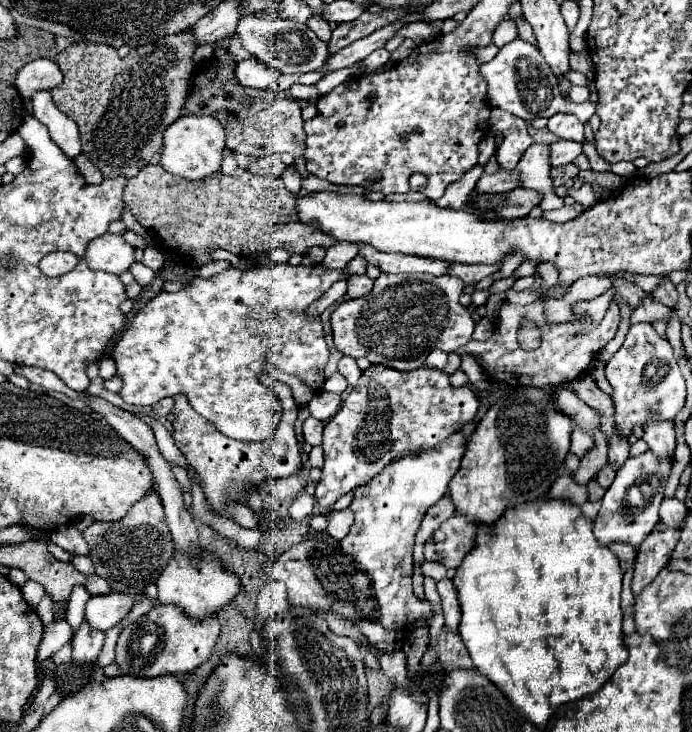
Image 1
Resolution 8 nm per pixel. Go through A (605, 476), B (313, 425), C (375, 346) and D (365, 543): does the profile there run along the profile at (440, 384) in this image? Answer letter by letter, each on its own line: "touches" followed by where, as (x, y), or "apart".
A: apart
B: touches (322, 433)
C: touches (397, 370)
D: touches (401, 457)

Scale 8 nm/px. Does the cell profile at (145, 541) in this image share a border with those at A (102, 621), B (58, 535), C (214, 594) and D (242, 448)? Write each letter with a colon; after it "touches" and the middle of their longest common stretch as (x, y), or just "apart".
A: touches (123, 593)
B: touches (86, 543)
C: touches (165, 567)
D: apart

